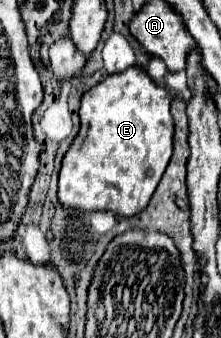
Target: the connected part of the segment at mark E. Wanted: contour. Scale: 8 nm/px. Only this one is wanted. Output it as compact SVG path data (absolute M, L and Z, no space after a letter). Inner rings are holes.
M137 65L123 73L107 75L107 79L91 87L81 99L81 131L61 163L57 193L61 205L81 211L113 211L119 217L133 217L141 213L149 205L149 199L173 153L171 101L173 95L165 87L159 87L147 71Z

